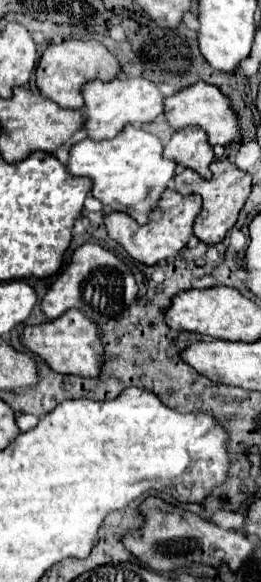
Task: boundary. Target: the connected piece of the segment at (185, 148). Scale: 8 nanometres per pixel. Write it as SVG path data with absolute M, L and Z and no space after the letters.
M186 126L182 130L176 130L164 148L164 156L196 170L202 178L210 178L210 162L214 160L214 154L202 128Z

